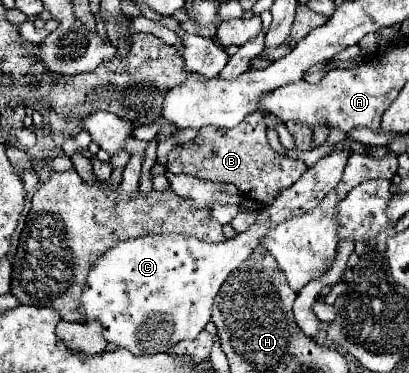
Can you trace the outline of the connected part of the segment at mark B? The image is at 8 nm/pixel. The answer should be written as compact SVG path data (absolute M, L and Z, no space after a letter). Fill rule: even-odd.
M254 111L232 129L202 127L198 137L186 145L180 145L168 153L166 169L174 175L192 175L204 181L230 183L242 195L250 195L252 201L268 201L274 193L294 185L308 169L304 161L278 155L266 141L264 115Z

